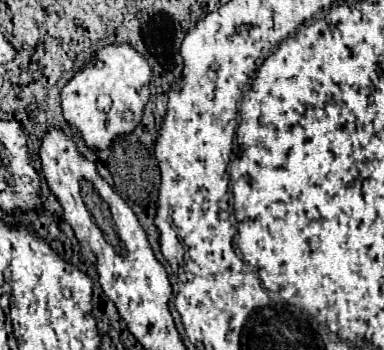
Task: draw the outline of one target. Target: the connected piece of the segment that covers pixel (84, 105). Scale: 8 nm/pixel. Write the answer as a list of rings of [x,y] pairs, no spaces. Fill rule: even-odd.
[[[112,44],[112,46],[106,46],[102,48],[100,52],[100,60],[96,64],[88,64],[84,70],[80,70],[78,74],[74,74],[74,78],[62,88],[62,116],[66,118],[66,122],[70,126],[74,126],[80,134],[80,138],[84,140],[84,144],[90,148],[90,150],[106,150],[118,136],[126,136],[130,132],[136,130],[136,126],[140,124],[142,120],[142,114],[144,114],[144,106],[150,98],[150,64],[128,44]],[[100,94],[108,94],[110,100],[112,100],[112,106],[110,106],[110,116],[106,112],[100,112],[96,108],[96,100]],[[124,110],[130,110],[132,112],[132,120],[126,122],[122,118]]]

